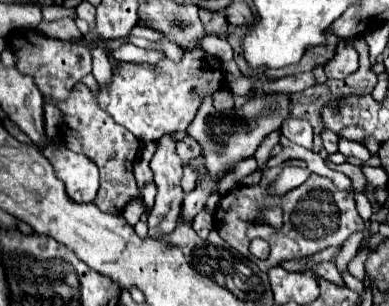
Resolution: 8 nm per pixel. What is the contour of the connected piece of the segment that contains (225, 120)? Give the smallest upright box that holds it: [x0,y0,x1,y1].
[180,95,290,225]

